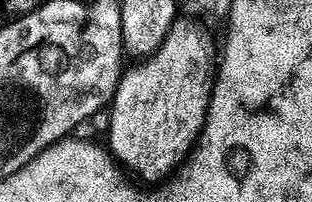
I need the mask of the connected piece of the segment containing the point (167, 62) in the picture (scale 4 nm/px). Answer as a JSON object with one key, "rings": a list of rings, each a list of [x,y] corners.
{"rings":[[[177,17],[160,48],[137,63],[140,63],[137,67],[129,66],[121,74],[120,83],[112,94],[112,116],[108,119],[106,143],[113,156],[129,172],[137,171],[144,179],[164,181],[188,158],[200,138],[200,131],[204,128],[208,102],[212,100],[212,84],[218,70],[218,43],[216,45],[212,40],[206,24],[199,23],[196,19]]]}

